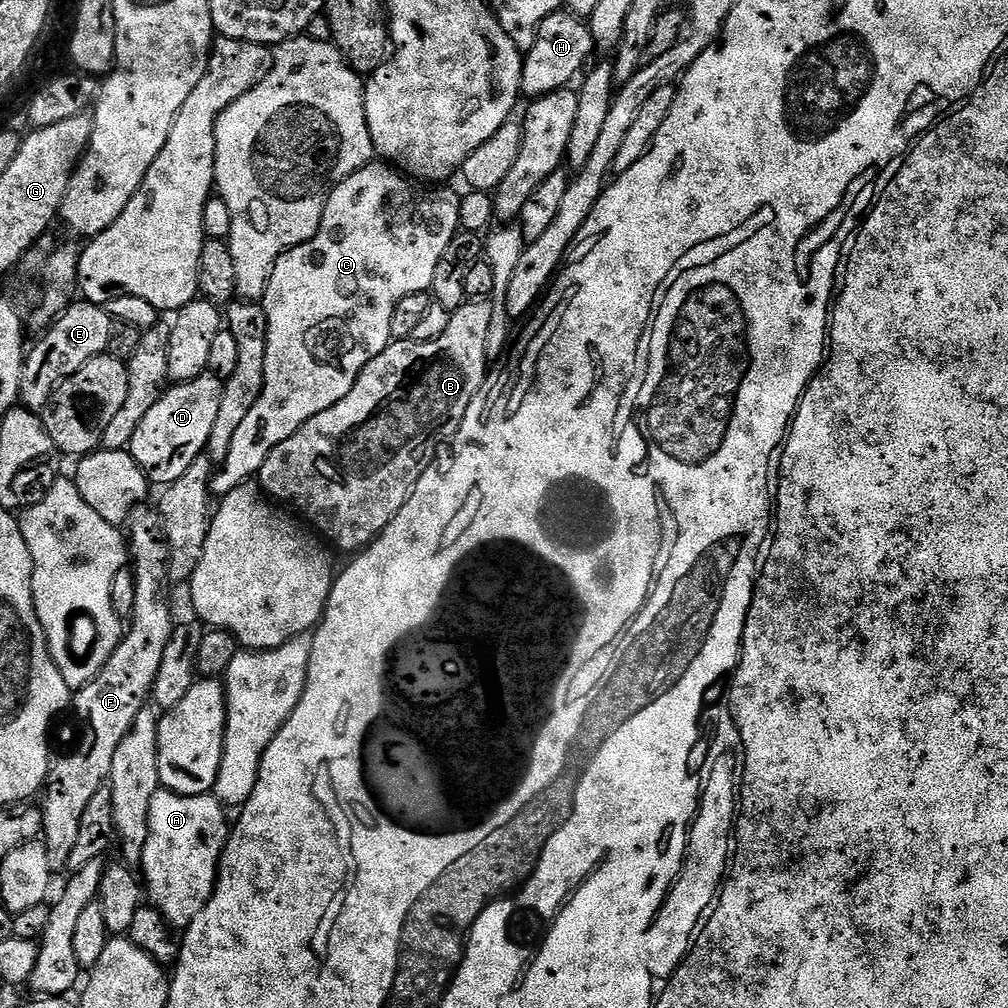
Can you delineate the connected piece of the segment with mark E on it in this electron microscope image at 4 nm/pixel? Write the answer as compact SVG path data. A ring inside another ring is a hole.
M77 299L68 305L51 324L36 345L27 349L20 375L20 399L23 407L37 414L43 413L50 402L52 391L66 378L78 374L90 358L107 353L110 346L113 319L107 307L91 304L89 300Z

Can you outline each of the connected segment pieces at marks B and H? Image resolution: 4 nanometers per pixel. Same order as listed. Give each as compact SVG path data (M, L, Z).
M476 298L471 302L466 302L452 313L450 326L446 326L446 330L442 334L438 334L438 338L433 340L398 340L389 343L388 349L382 354L378 354L378 358L370 361L362 370L362 374L358 374L350 394L346 394L346 398L342 398L342 402L330 406L330 410L322 410L322 414L310 418L310 422L306 422L297 432L290 434L290 438L286 438L286 442L282 442L278 446L274 446L274 450L270 450L266 462L262 462L258 473L259 487L273 501L279 502L281 505L293 504L301 512L301 514L299 513L301 517L308 516L307 523L325 541L333 540L338 547L345 548L348 552L353 551L352 553L367 548L380 533L386 530L386 526L398 514L398 510L402 510L402 506L408 501L408 495L414 490L418 478L422 478L422 474L435 460L438 449L447 445L456 435L457 430L462 426L462 418L466 418L466 410L470 410L474 398L480 392L480 387L484 385L484 378L490 371L490 363L486 358L486 336L489 333L491 312L492 305L487 299Z
M567 10L550 14L550 18L542 22L538 38L534 38L534 46L524 57L521 93L525 97L535 98L569 87L573 83L571 80L575 81L585 71L584 63L591 56L594 56L594 45L587 23Z

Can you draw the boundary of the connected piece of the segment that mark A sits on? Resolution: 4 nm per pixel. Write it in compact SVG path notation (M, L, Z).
M163 786L156 791L150 802L150 834L146 838L139 867L144 868L142 880L146 885L146 896L151 907L157 908L173 929L187 929L210 902L216 888L216 875L220 872L220 855L228 844L230 816L228 820L227 814L229 815L225 805L215 795L183 796Z

